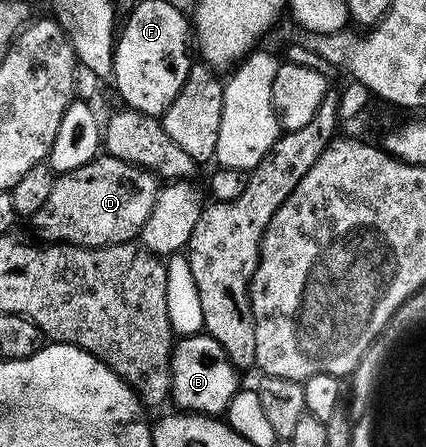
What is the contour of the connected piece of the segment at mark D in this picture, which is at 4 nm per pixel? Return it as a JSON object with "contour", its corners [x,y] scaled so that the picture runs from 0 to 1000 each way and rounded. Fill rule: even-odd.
{"contour":[[[232,345],[178,380],[129,391],[103,461],[75,485],[92,539],[110,546],[176,546],[190,555],[242,555],[303,546],[331,521],[357,461],[366,461],[373,396],[350,376]]]}

